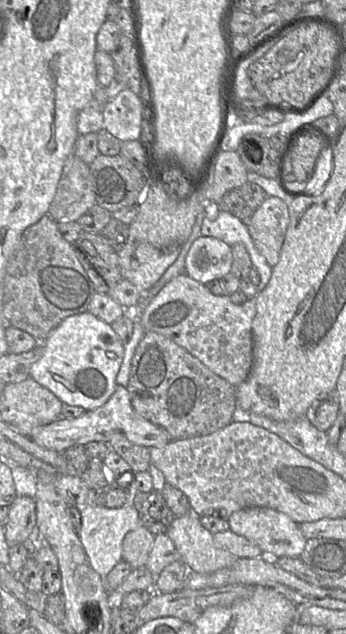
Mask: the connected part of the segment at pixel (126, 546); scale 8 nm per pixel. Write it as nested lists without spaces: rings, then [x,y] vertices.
[[[142,524],[136,529],[128,532],[122,545],[122,557],[124,561],[128,562],[133,569],[145,567],[149,553],[154,543],[155,535],[153,535],[145,526]]]

